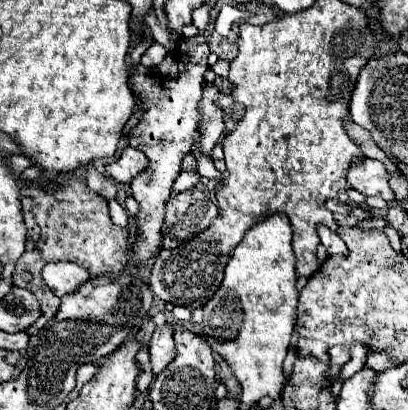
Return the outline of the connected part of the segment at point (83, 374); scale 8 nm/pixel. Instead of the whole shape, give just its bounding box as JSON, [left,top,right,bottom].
[74,364,100,394]

